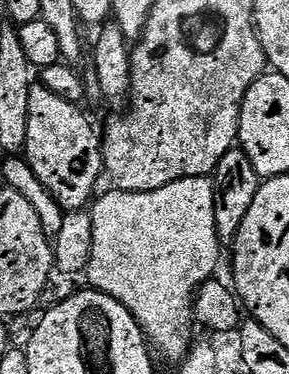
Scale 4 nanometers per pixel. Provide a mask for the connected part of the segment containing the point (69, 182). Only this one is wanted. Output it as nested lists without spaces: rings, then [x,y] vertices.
[[[36,85],[33,93],[29,93],[25,158],[33,173],[37,173],[41,185],[49,189],[65,213],[86,208],[96,198],[95,186],[99,183],[99,174],[102,176],[105,171],[100,132],[97,127],[95,131],[81,108],[68,99],[57,97],[57,93],[42,85]]]

